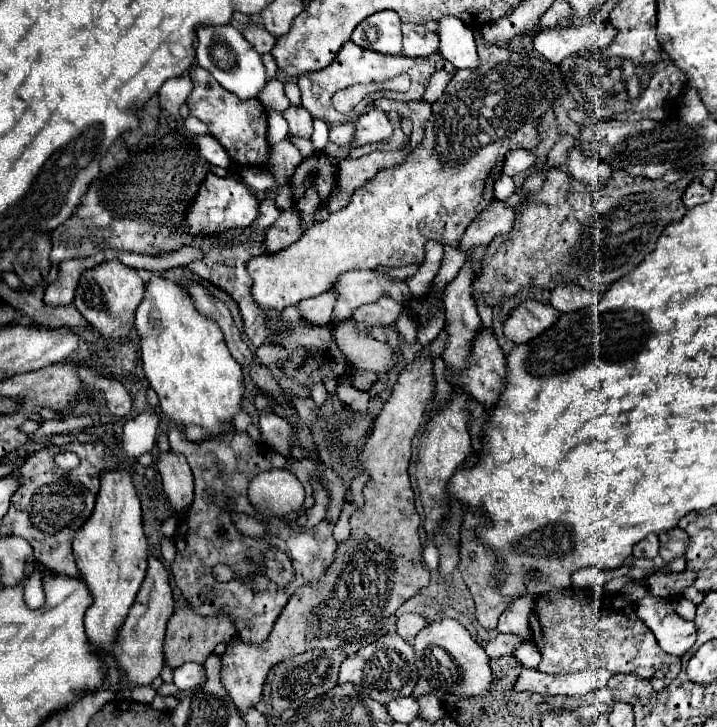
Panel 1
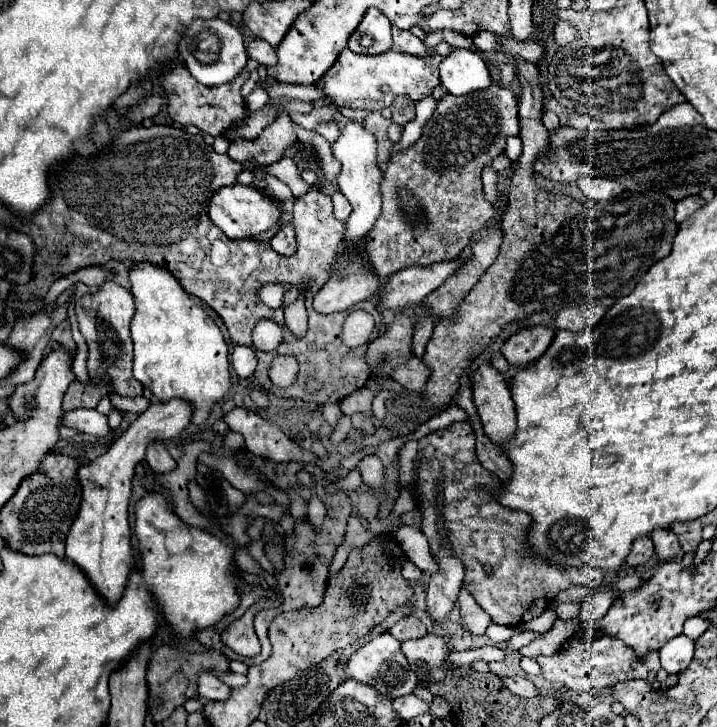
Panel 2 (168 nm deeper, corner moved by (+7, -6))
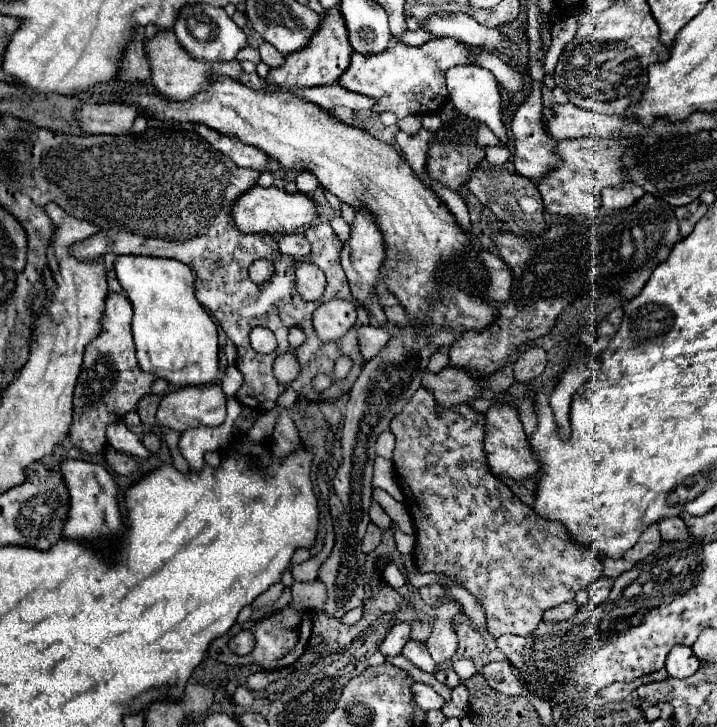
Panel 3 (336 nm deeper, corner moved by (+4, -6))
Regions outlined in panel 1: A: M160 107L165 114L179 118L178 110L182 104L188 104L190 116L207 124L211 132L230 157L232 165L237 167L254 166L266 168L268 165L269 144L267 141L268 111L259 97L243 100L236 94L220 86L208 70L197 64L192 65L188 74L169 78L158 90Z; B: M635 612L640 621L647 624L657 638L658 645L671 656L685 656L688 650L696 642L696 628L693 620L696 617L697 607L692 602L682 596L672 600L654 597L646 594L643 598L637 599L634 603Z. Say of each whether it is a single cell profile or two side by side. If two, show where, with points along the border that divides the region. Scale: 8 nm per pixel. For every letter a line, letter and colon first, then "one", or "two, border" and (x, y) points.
A: two, border (188, 74), (192, 86), (185, 102)
B: two, border (671, 600), (673, 609), (686, 620), (692, 621)

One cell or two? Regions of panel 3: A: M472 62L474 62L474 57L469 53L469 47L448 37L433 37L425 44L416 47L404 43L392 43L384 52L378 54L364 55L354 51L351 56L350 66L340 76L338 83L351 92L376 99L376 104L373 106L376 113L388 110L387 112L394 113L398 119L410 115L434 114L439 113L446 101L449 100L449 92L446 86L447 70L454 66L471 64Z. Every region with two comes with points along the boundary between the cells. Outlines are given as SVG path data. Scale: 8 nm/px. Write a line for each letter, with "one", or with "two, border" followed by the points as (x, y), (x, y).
A: one

